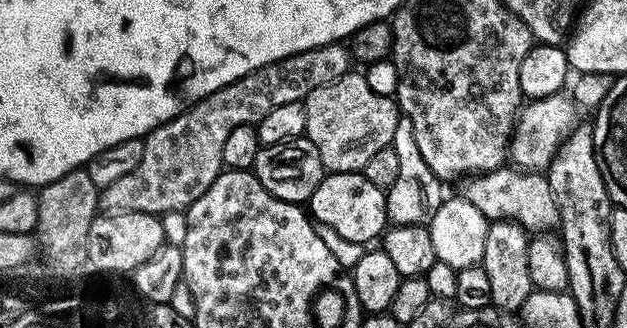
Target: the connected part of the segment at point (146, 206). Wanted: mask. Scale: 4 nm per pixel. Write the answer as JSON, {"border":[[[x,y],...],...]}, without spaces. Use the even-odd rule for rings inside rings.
{"border":[[[334,42],[276,60],[239,78],[234,84],[228,84],[223,92],[224,95],[233,96],[234,104],[223,105],[222,113],[215,113],[210,124],[192,124],[182,119],[180,122],[162,124],[144,137],[143,162],[139,162],[131,174],[119,178],[119,182],[111,182],[111,186],[100,189],[98,213],[114,216],[142,212],[161,218],[164,212],[188,210],[214,176],[222,171],[221,157],[217,153],[220,153],[223,142],[227,142],[227,134],[231,134],[235,126],[244,123],[255,126],[267,118],[275,106],[287,106],[287,102],[302,103],[308,92],[316,90],[318,86],[327,86],[327,82],[344,76],[350,68],[348,47],[344,43]],[[201,135],[213,136],[213,141],[197,140],[197,136]],[[209,151],[213,151],[213,157],[204,160],[205,152]]]}

